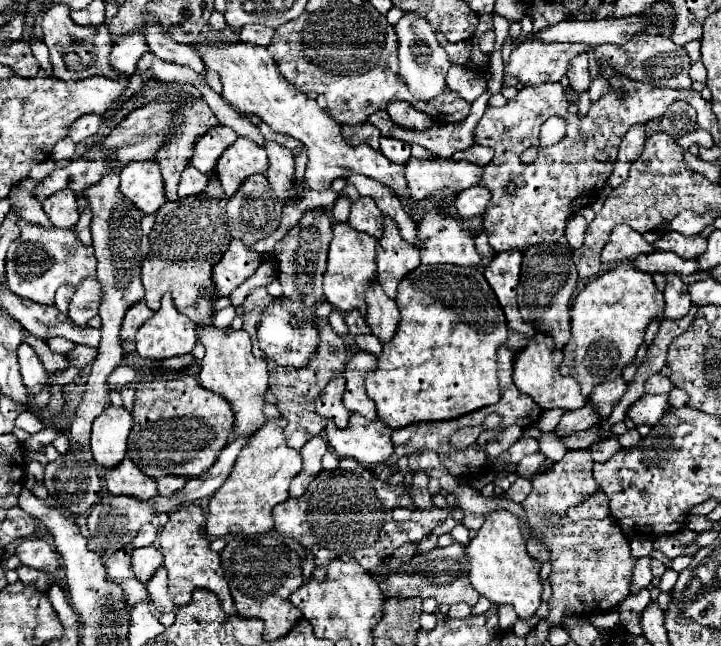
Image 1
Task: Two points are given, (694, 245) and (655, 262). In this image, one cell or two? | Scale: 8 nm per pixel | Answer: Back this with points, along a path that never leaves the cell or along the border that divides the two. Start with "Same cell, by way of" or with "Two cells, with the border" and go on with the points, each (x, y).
Two cells, with the border (655, 251), (670, 251), (674, 252), (674, 254), (677, 254), (678, 256), (682, 256), (682, 258), (685, 259), (698, 259)

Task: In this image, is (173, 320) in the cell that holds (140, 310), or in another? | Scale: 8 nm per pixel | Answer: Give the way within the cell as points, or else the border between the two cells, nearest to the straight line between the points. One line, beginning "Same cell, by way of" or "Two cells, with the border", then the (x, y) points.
Two cells, with the border (135, 351), (136, 332), (146, 320), (149, 320), (155, 314), (155, 311)

